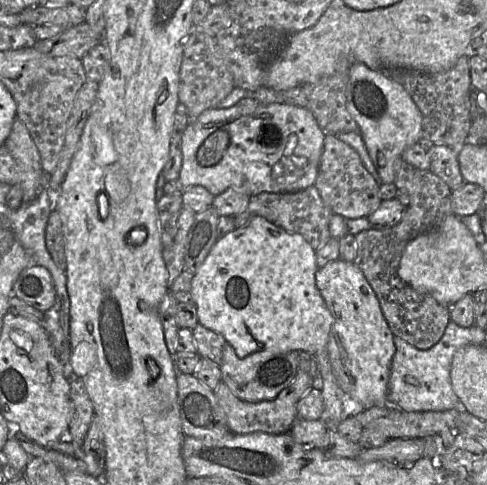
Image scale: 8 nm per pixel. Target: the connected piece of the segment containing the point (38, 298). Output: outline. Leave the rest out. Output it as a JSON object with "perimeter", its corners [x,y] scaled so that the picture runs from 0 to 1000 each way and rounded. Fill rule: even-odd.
{"perimeter":[[[62,544],[37,567],[25,606],[84,643],[101,639],[113,623],[113,594],[99,555]]]}

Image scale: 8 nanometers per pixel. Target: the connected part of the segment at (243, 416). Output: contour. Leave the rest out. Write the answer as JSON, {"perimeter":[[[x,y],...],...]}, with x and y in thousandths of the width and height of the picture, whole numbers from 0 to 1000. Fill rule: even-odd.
{"perimeter":[[[612,763],[600,790],[581,802],[567,821],[536,829],[507,829],[483,816],[470,798],[452,788],[437,804],[444,823],[456,841],[466,868],[466,878],[476,893],[509,895],[540,891],[550,895],[595,893],[598,882],[612,860],[612,827],[643,800],[645,779],[626,765]]]}

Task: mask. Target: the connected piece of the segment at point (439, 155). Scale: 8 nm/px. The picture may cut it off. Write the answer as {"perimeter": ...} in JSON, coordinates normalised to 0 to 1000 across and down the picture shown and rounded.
{"perimeter":[[[889,297],[879,307],[881,351],[906,367],[926,392],[947,386],[953,371],[932,307],[920,299]]]}

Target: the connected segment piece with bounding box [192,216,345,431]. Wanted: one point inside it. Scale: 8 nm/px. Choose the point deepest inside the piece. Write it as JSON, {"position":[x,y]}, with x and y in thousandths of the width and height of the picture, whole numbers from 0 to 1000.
{"position":[528,594]}

